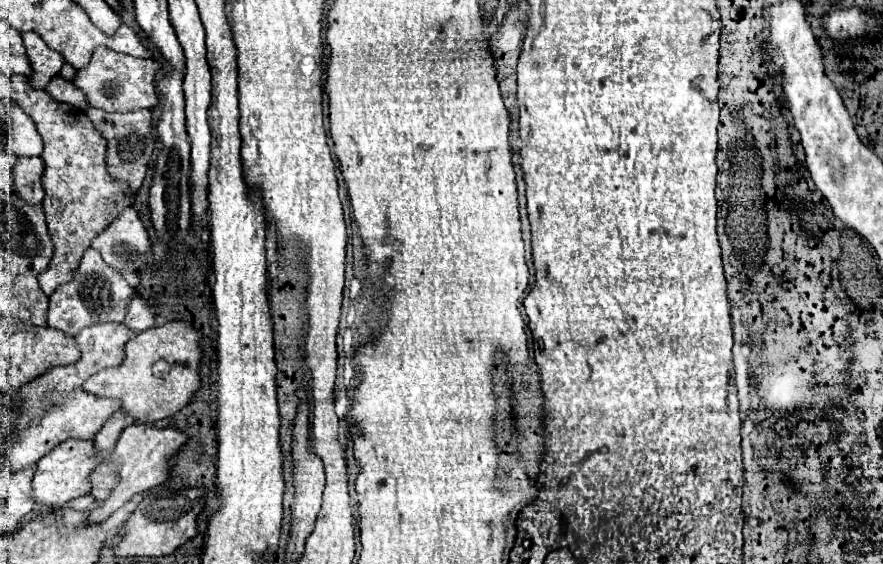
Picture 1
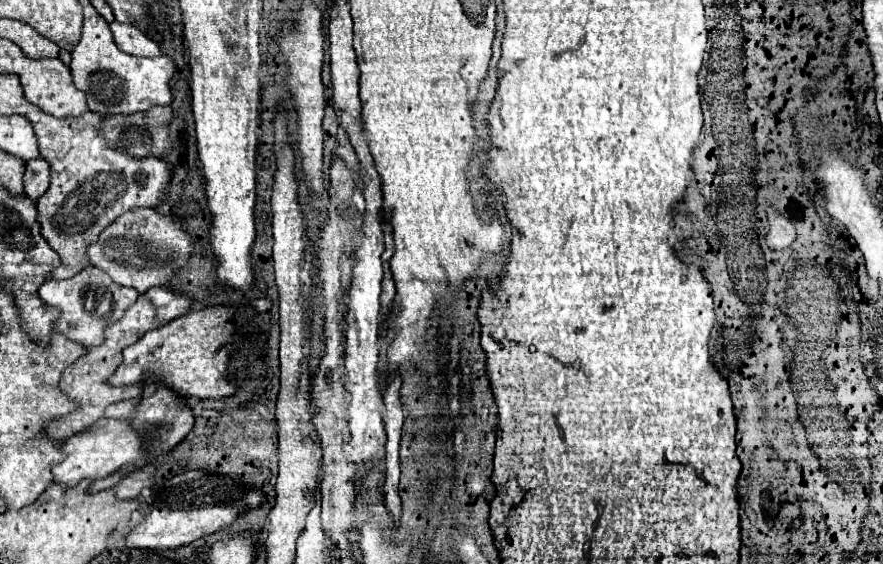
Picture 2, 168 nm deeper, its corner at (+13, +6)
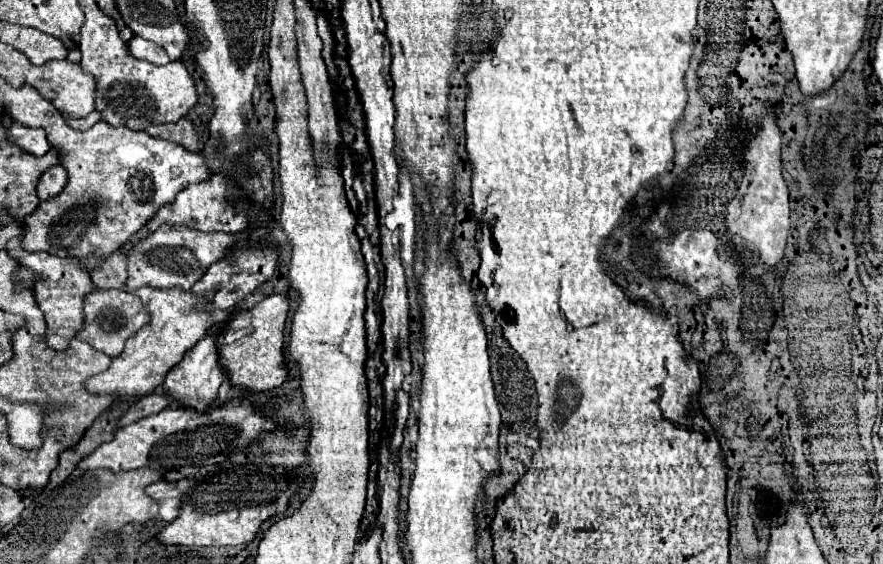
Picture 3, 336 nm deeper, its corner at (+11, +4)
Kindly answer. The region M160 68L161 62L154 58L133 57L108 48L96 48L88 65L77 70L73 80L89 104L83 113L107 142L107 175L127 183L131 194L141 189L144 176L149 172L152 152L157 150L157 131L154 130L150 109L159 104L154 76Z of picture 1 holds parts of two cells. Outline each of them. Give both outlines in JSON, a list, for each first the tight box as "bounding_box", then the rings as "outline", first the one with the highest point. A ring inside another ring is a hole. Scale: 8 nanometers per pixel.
[{"bounding_box":[73,48,161,114],"outline":[[[96,48],[88,65],[77,70],[73,82],[91,107],[123,114],[139,109],[150,110],[159,104],[154,76],[160,68],[161,62],[154,58],[133,57],[108,48]]]},{"bounding_box":[83,106,157,194],"outline":[[[88,106],[83,113],[107,142],[105,151],[107,175],[109,178],[127,183],[128,191],[136,194],[141,189],[144,176],[149,172],[152,152],[157,150],[157,131],[154,130],[150,110],[139,109],[123,114]]]}]

